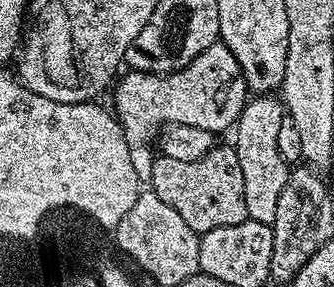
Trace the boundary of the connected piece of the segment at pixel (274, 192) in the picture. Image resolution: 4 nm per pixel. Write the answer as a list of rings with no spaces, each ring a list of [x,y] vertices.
[[[259,93],[248,98],[239,115],[239,122],[234,128],[233,146],[237,161],[241,161],[241,173],[245,177],[245,209],[248,219],[272,223],[277,217],[277,197],[285,189],[289,174],[289,164],[283,159],[277,147],[277,133],[285,118],[285,108],[278,98],[271,93]]]

